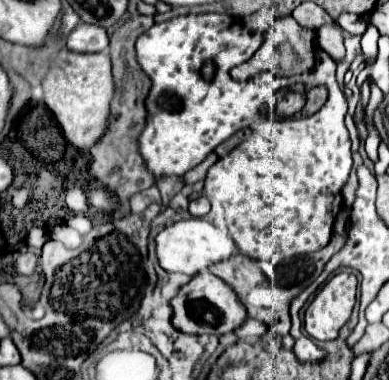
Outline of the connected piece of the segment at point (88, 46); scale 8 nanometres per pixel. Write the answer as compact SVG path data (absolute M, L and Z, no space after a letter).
M78 24L66 40L74 52L104 52L108 48L108 32L98 24Z

